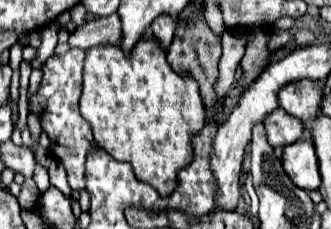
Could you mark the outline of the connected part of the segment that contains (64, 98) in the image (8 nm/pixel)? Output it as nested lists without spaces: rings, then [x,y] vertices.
[[[79,48],[69,50],[65,56],[51,56],[49,60],[45,60],[45,64],[41,68],[43,76],[41,76],[39,90],[29,98],[29,112],[33,112],[39,118],[41,130],[51,140],[49,156],[63,162],[71,190],[79,190],[79,192],[85,190],[85,158],[95,146],[95,140],[91,134],[91,124],[79,112],[79,96],[81,96],[81,84],[83,84],[83,60],[85,60],[85,50],[79,50]]]

